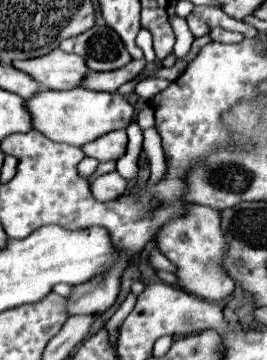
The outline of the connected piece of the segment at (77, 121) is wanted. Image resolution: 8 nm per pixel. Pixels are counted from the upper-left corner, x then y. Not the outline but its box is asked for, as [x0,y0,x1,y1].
[25,88,133,146]

